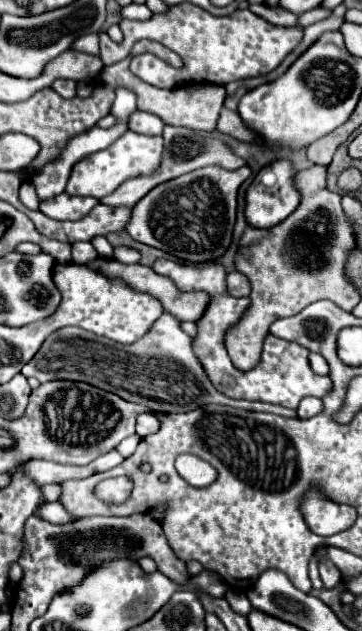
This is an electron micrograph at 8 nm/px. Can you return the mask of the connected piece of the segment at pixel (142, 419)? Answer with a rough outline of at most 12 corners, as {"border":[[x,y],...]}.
{"border":[[153,413],[137,417],[137,433],[141,437],[159,431],[159,419]]}

